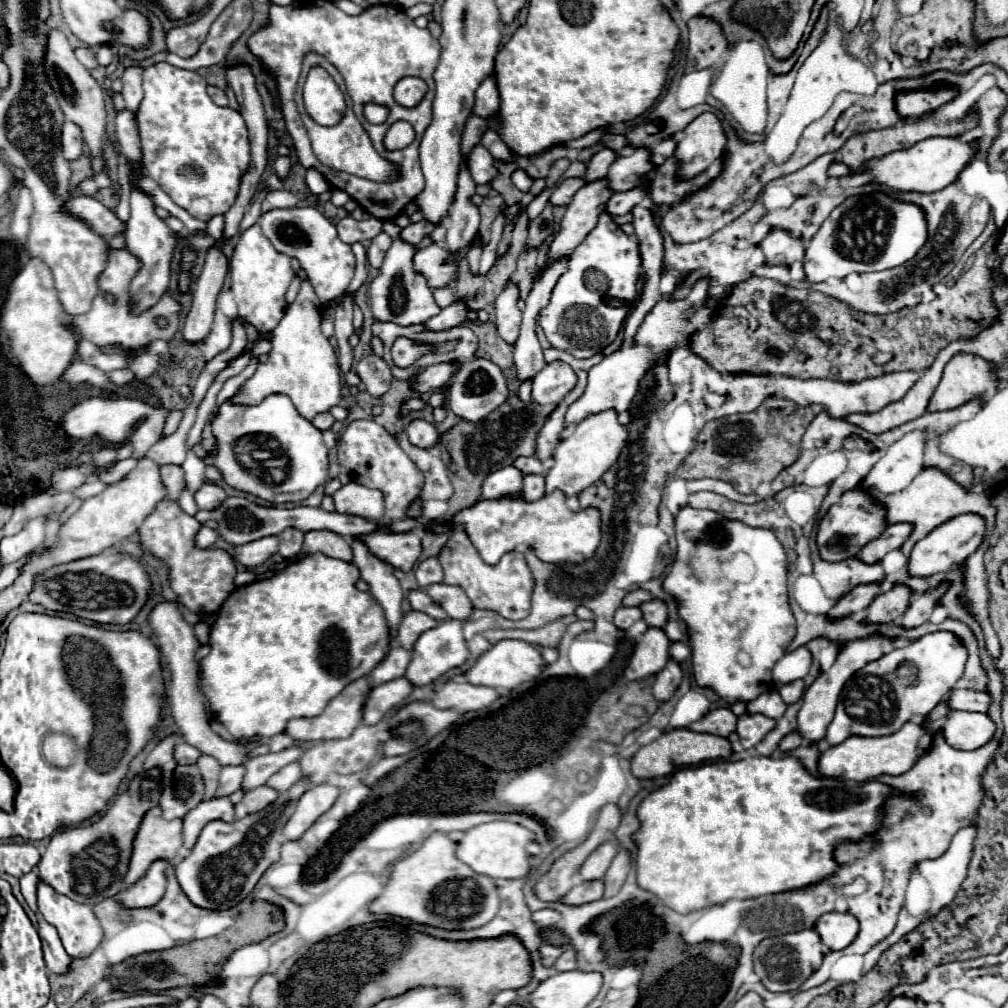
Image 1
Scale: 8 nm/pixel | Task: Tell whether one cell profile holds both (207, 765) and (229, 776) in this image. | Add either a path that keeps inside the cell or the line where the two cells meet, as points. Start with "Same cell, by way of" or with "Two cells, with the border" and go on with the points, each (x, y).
Two cells, with the border (216, 796), (221, 766)

